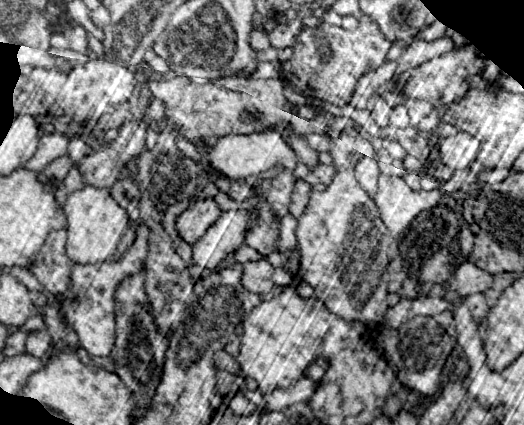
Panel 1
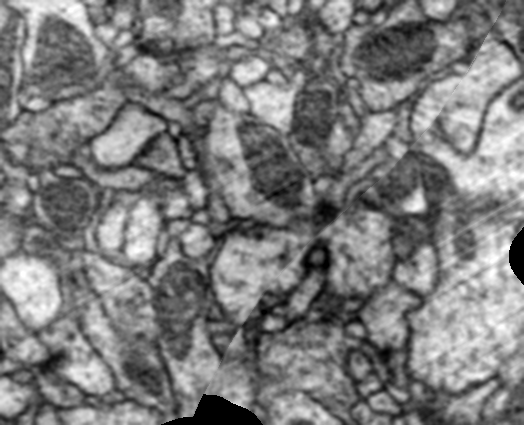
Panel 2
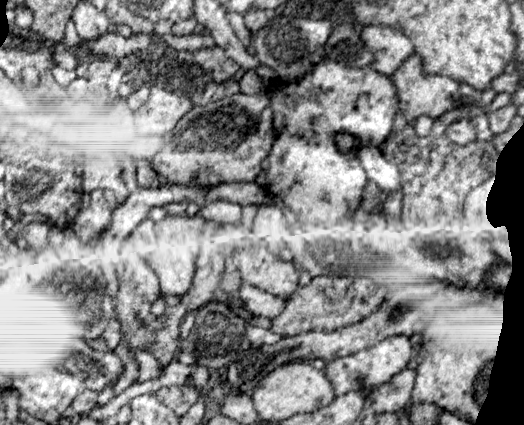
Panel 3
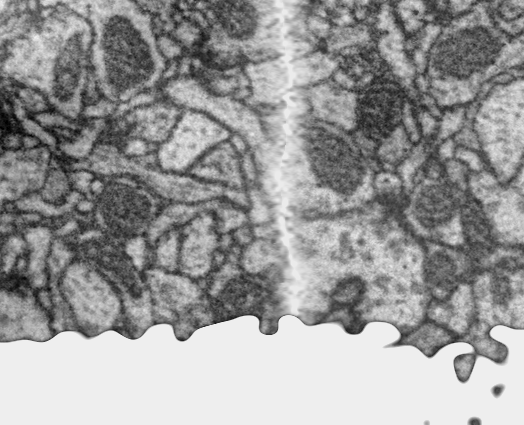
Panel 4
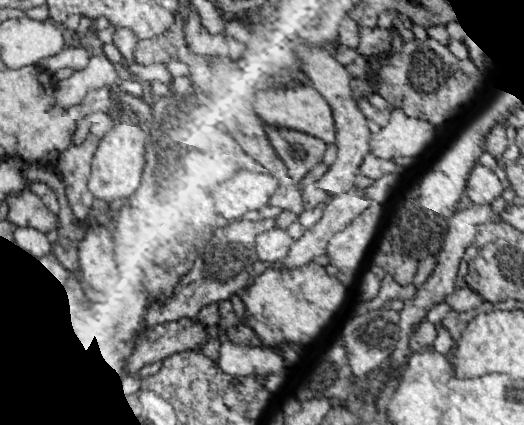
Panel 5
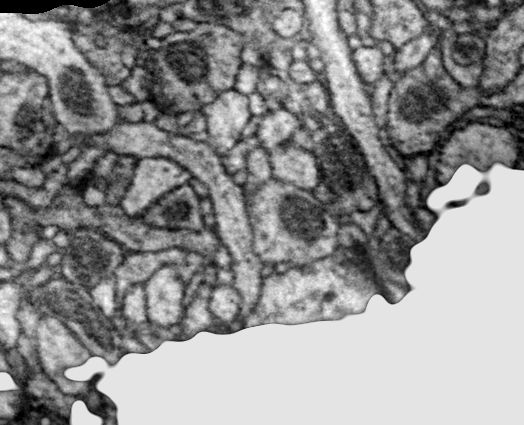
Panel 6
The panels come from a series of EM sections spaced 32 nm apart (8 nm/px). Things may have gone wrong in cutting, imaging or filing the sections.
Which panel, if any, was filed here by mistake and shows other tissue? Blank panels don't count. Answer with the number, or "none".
none

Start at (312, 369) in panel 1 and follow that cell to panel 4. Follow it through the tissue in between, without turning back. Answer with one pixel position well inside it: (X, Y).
(348, 295)

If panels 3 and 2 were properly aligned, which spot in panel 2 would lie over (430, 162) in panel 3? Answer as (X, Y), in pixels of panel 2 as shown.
(321, 347)

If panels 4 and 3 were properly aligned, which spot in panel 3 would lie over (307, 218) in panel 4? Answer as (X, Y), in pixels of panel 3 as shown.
(266, 166)

